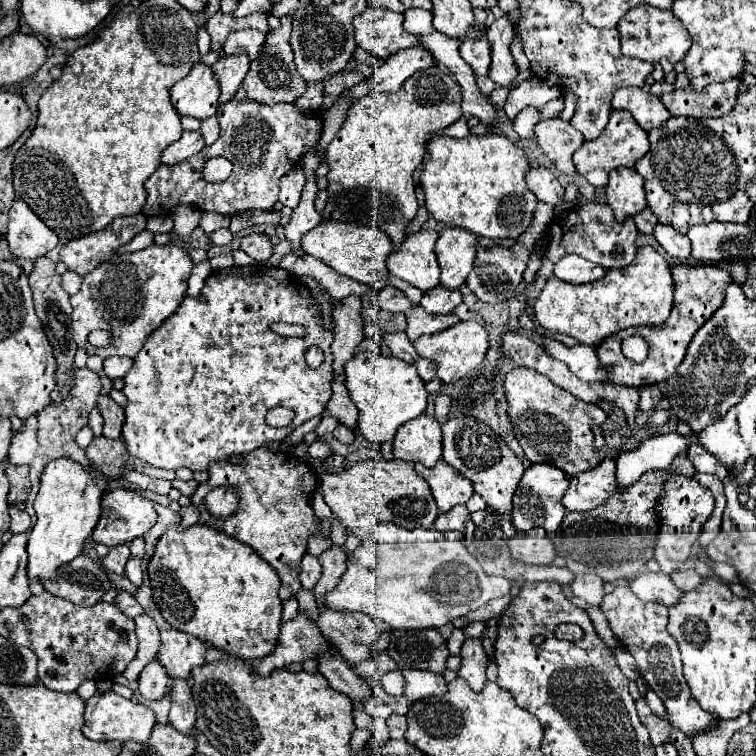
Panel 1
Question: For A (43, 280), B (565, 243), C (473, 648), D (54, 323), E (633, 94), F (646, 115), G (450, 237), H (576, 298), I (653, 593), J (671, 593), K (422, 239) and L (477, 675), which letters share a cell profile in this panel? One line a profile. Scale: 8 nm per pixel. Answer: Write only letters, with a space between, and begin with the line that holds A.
A D
B
C L
E F
G
H
I J
K

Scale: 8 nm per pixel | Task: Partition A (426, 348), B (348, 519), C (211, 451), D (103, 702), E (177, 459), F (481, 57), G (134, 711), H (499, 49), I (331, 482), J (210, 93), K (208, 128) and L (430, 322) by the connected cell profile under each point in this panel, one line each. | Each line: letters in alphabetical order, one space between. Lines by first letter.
A
B I
C E
D G
F
H
J
K
L

